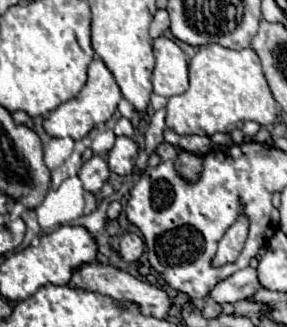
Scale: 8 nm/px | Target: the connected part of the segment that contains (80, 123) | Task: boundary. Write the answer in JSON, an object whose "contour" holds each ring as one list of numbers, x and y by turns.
{"contour":[[94,57,90,67,88,67,88,81,84,85,84,89,80,91,80,95,68,103,62,103,58,109,54,109,50,113,50,117,44,121,44,129,48,135,52,137,72,137,72,139,82,139,84,135,88,135,90,129,106,123,112,113,116,111,116,105,120,103,122,93,120,87,112,75,112,71,102,63,102,59]]}

